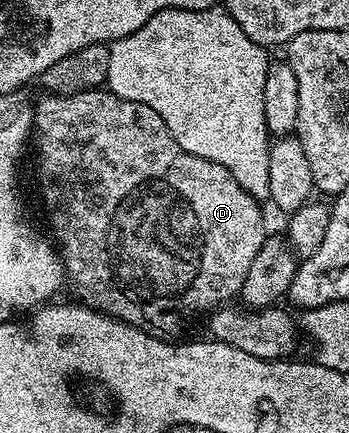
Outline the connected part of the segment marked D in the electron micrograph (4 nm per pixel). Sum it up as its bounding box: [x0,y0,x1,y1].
[31,90,267,341]

